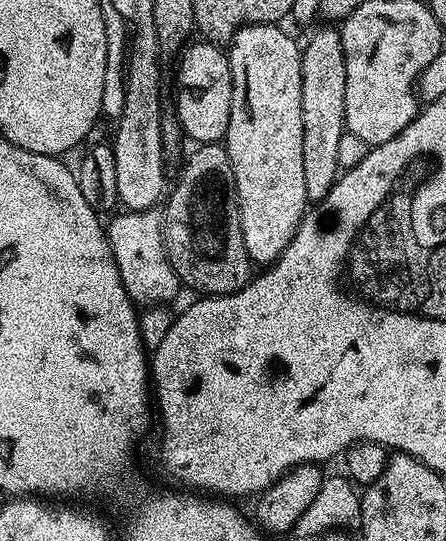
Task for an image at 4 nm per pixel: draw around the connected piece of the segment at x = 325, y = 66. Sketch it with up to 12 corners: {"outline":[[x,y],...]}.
{"outline":[[324,26],[301,49],[309,203],[336,183],[345,54]]}

